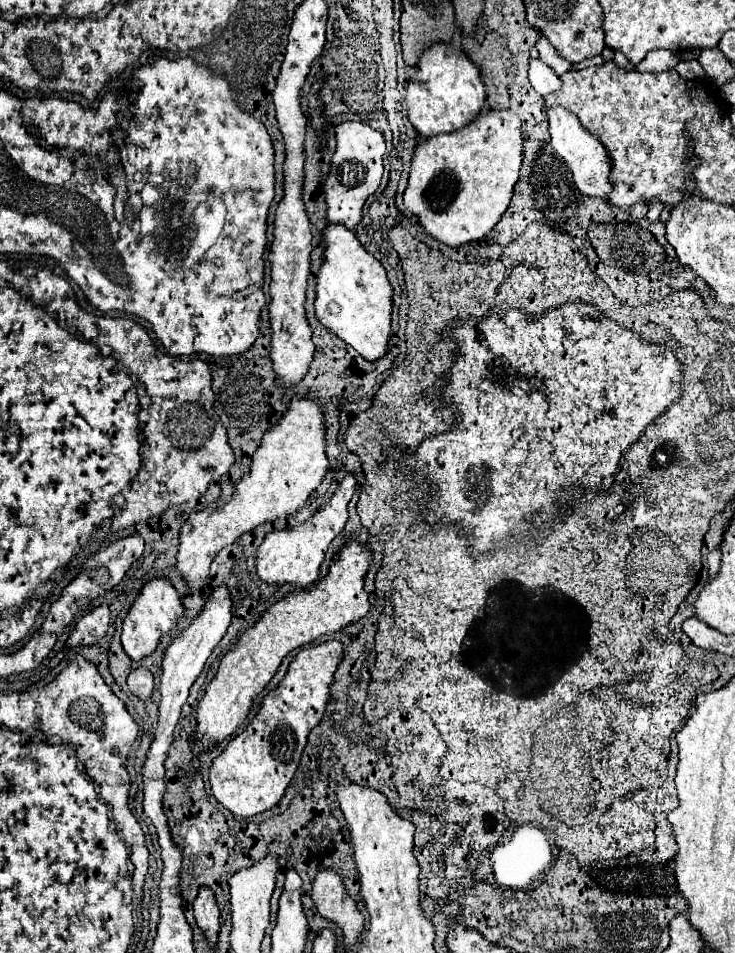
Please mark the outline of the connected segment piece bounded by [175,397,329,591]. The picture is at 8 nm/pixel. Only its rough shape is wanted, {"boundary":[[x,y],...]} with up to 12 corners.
{"boundary":[[293,397],[251,471],[189,515],[175,567],[207,585],[223,547],[287,519],[329,471],[317,401]]}

